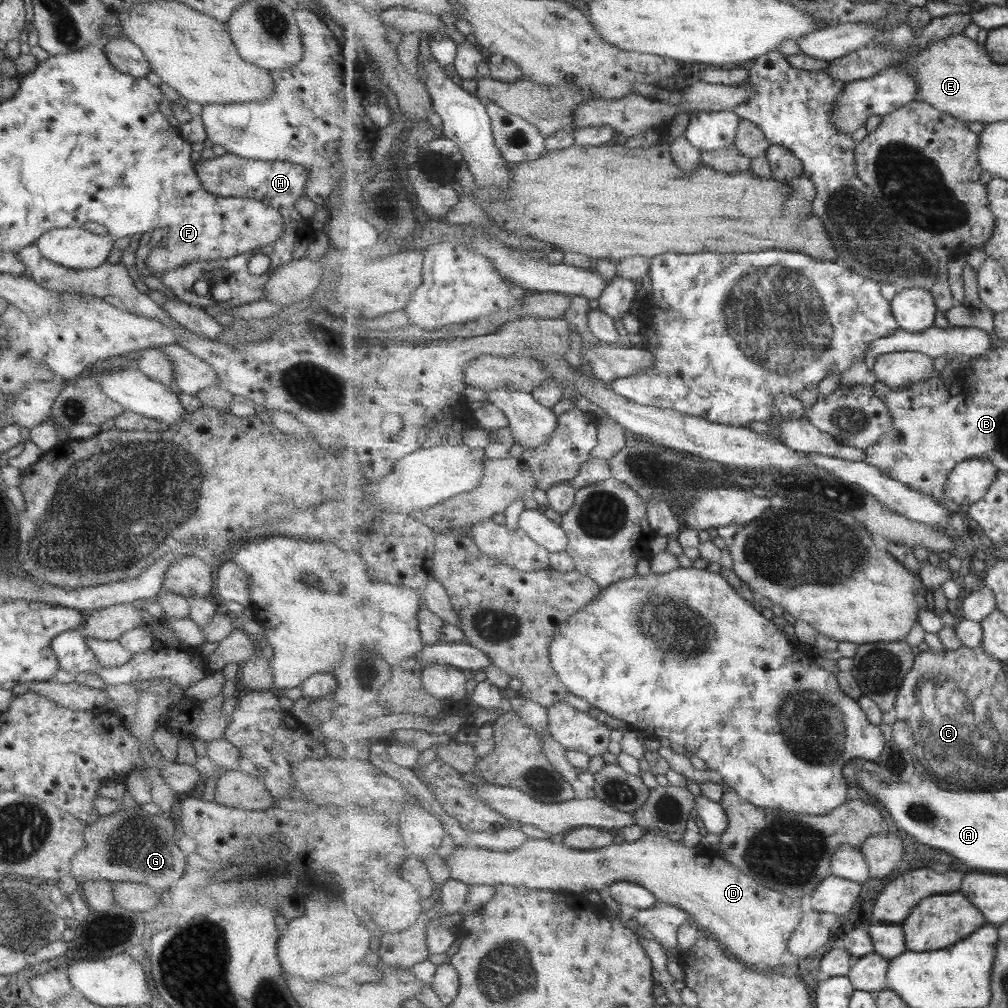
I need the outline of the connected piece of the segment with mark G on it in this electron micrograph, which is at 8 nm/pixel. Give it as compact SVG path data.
M120 802L120 809L110 815L100 815L98 820L86 825L84 831L84 842L86 847L82 847L76 856L72 857L70 865L70 875L80 884L84 880L112 880L112 882L138 882L147 884L154 890L161 892L170 889L172 882L176 882L184 876L186 868L186 854L180 849L177 841L181 835L179 824L173 819L168 819L162 814L149 814L142 810L141 806L127 806Z

